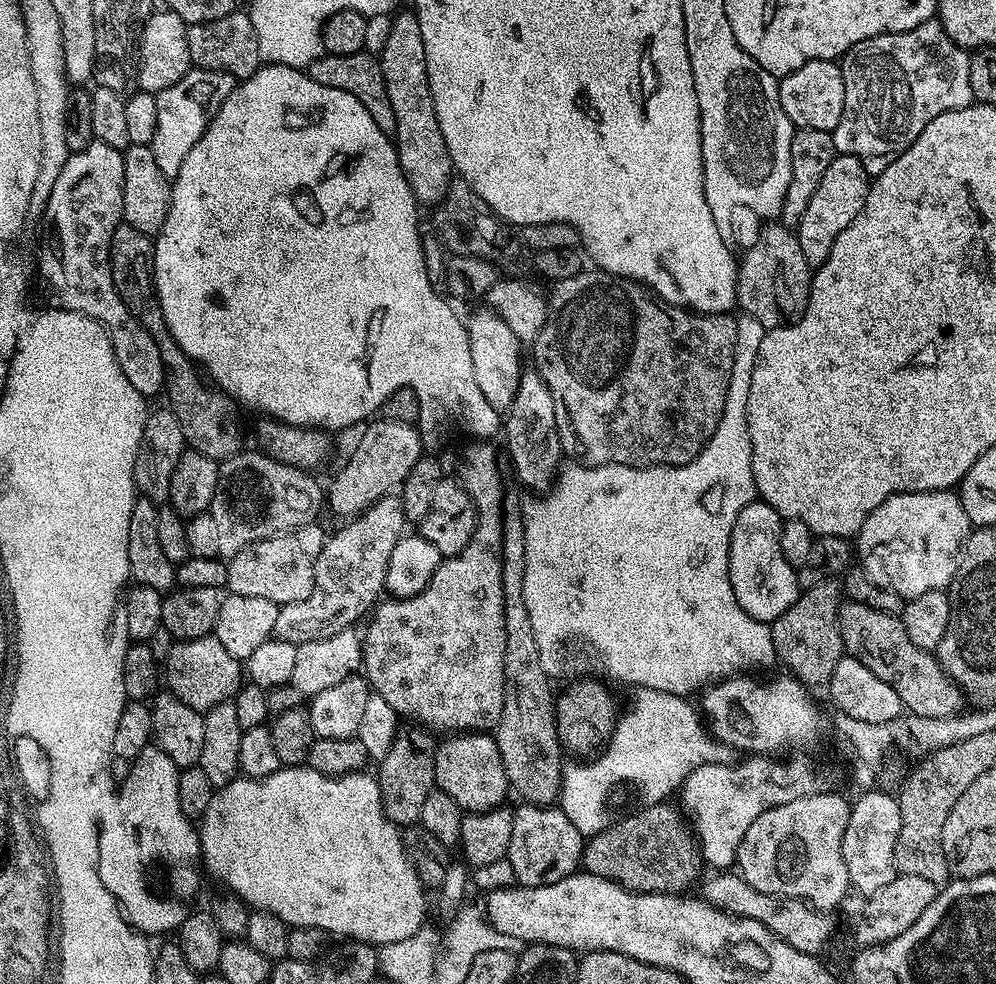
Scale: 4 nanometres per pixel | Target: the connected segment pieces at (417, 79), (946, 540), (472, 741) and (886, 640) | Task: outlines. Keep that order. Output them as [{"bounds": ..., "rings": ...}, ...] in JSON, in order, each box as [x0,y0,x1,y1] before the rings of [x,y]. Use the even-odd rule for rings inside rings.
[{"bounds":[378,11,454,206],"rings":[[[397,11],[392,16],[390,34],[386,34],[386,46],[378,53],[378,59],[386,82],[386,95],[394,110],[394,143],[402,174],[421,205],[435,206],[448,193],[448,185],[454,180],[454,169],[446,150],[446,138],[442,138],[442,130],[438,130],[438,114],[434,110],[426,70],[422,26],[418,26],[415,11],[404,11]]]},{"bounds":[854,491,969,601],"rings":[[[955,491],[896,492],[886,498],[886,502],[878,506],[878,510],[868,515],[855,537],[854,548],[858,553],[859,567],[864,569],[870,582],[886,590],[894,590],[894,594],[910,601],[918,594],[926,594],[930,590],[947,589],[956,577],[958,557],[961,555],[964,541],[968,539],[969,531],[966,510],[962,510],[962,502]]]},{"bounds":[434,732,510,812],"rings":[[[488,732],[448,734],[437,743],[434,754],[434,778],[439,791],[450,794],[465,812],[485,812],[499,808],[510,796],[506,770],[498,754],[495,735]]]},{"bounds":[840,600,966,718],"rings":[[[848,600],[840,606],[840,633],[845,653],[858,658],[858,662],[878,674],[882,682],[894,686],[909,713],[922,718],[946,718],[965,707],[966,701],[958,685],[944,673],[932,652],[910,642],[899,616],[882,614],[882,610],[870,610],[870,606]]]}]

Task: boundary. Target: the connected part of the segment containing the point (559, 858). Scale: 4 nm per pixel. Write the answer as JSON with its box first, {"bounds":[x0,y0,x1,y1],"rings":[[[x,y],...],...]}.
{"bounds":[507,803,586,888],"rings":[[[521,803],[514,811],[507,859],[514,866],[514,878],[521,888],[550,886],[564,880],[581,867],[586,837],[559,806]]]}

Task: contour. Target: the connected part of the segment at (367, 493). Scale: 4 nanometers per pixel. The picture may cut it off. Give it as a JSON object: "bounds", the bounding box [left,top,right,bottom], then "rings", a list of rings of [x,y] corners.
{"bounds":[327,418,425,518],"rings":[[[383,418],[373,419],[363,429],[365,432],[361,434],[352,457],[345,462],[344,469],[337,474],[332,489],[329,492],[327,489],[327,507],[329,504],[338,515],[344,516],[343,518],[355,518],[383,496],[399,489],[404,483],[406,474],[414,470],[414,462],[418,462],[425,451],[418,429],[416,424],[394,422]]]}

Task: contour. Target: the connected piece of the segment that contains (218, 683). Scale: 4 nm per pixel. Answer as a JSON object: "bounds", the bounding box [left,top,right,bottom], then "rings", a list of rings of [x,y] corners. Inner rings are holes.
{"bounds":[162,634,242,714],"rings":[[[215,634],[173,643],[162,668],[167,691],[201,714],[209,712],[222,702],[233,699],[242,687],[241,661],[226,651]]]}

